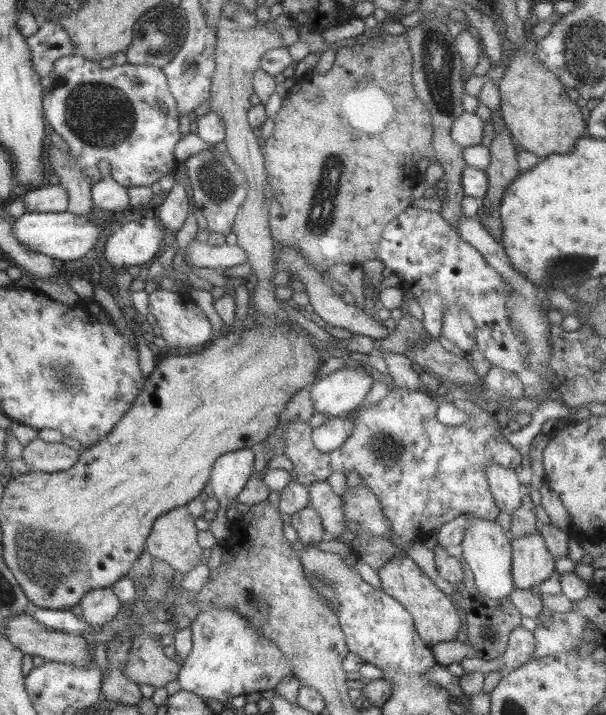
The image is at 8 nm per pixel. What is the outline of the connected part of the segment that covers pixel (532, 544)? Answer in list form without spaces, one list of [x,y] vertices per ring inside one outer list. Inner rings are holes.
[[[539,531],[510,539],[510,542],[513,586],[536,591],[540,582],[554,571],[554,556],[547,550]]]

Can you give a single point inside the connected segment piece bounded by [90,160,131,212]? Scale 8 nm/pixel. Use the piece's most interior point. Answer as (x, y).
(107, 194)

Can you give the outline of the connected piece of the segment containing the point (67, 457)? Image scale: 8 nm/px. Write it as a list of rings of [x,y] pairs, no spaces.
[[[34,438],[24,446],[21,457],[25,462],[27,473],[41,471],[56,473],[67,470],[77,462],[80,454],[63,443],[43,442],[41,438]]]

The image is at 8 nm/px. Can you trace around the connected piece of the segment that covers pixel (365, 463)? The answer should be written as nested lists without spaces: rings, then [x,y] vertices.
[[[403,388],[399,391],[391,391],[386,399],[361,409],[352,418],[353,428],[351,434],[330,453],[315,451],[312,441],[309,439],[308,423],[299,421],[285,421],[283,424],[283,455],[292,463],[291,475],[296,476],[296,481],[302,485],[309,485],[315,480],[326,480],[332,472],[349,474],[355,472],[379,501],[383,517],[391,525],[390,542],[403,554],[405,545],[413,540],[423,539],[432,531],[437,531],[442,524],[449,522],[456,516],[475,514],[479,518],[496,520],[500,510],[495,505],[487,478],[485,467],[491,463],[514,469],[521,462],[521,455],[513,448],[503,436],[497,420],[480,408],[474,408],[474,418],[457,426],[441,424],[436,419],[438,401],[434,395],[424,394]]]

